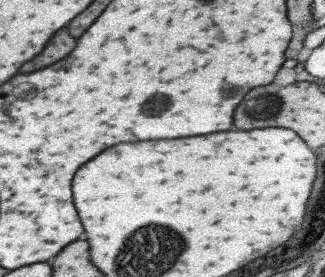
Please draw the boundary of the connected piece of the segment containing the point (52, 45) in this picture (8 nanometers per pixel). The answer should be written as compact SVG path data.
M61 28L61 30L57 30L57 32L47 40L43 52L37 54L33 60L25 62L25 64L19 68L19 72L21 72L21 74L23 74L23 72L33 72L33 70L39 70L39 68L43 68L43 66L47 66L47 64L53 64L55 60L59 60L59 58L63 58L65 54L69 54L69 52L73 50L73 46L75 46L75 40L67 34L65 28Z

